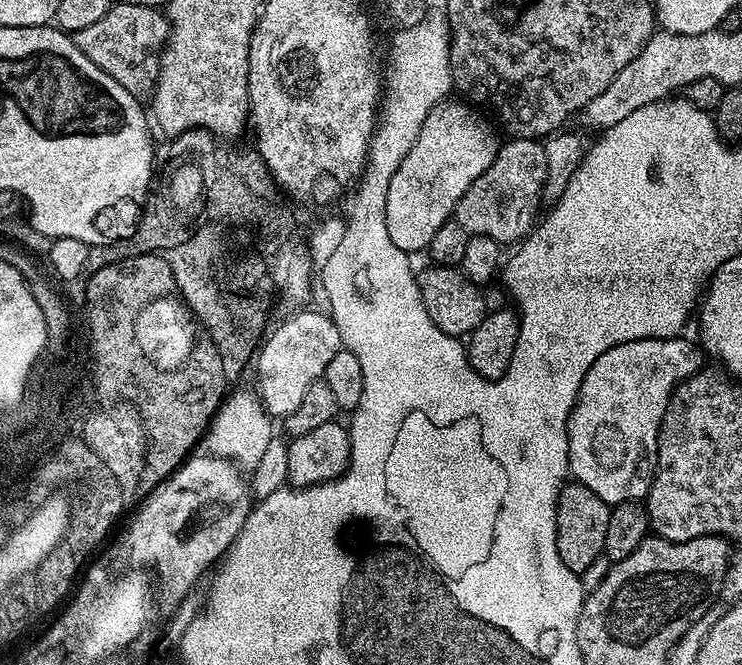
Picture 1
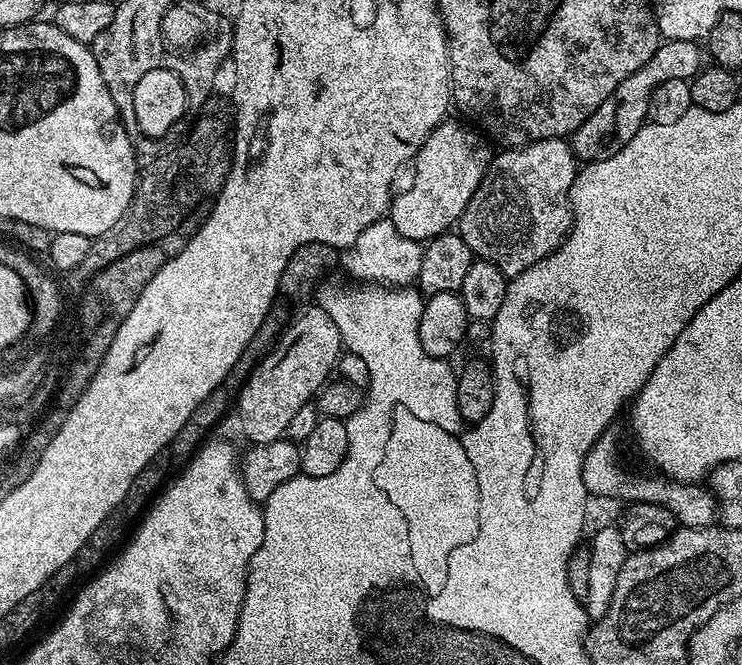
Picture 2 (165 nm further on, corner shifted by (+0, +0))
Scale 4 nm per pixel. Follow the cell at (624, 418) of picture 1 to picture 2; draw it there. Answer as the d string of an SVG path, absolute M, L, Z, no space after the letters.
M605 434L586 454L582 478L589 493L596 496L617 496L625 502L658 503L668 507L676 516L676 523L682 528L711 528L718 520L718 501L711 491L691 492L689 485L684 482L669 480L663 474L652 476L631 476L620 465L620 456L616 453L616 444L611 435Z

